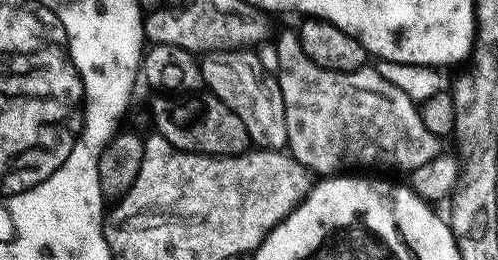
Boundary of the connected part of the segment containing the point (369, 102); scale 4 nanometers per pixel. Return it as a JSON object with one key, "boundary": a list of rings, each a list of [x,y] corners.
{"boundary":[[[294,28],[285,30],[276,39],[275,61],[279,64],[277,80],[279,82],[279,90],[283,96],[283,102],[285,103],[285,123],[287,124],[286,148],[289,150],[290,156],[294,157],[297,163],[301,163],[312,174],[339,175],[344,171],[363,171],[366,170],[363,169],[366,165],[388,165],[391,169],[419,169],[423,165],[423,169],[430,166],[435,158],[440,156],[440,138],[435,137],[433,131],[428,131],[425,128],[425,123],[421,123],[421,115],[419,114],[416,102],[411,101],[396,85],[385,81],[382,72],[378,68],[371,69],[372,67],[364,67],[352,73],[338,73],[337,71],[329,71],[325,67],[317,67],[317,63],[313,63],[313,59],[309,59],[309,55],[305,55],[305,51],[301,51],[299,35]]]}

